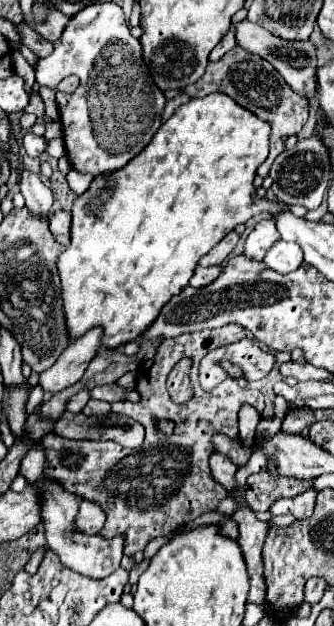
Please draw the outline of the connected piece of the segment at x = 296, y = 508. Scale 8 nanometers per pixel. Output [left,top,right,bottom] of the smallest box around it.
[270,489,314,519]

